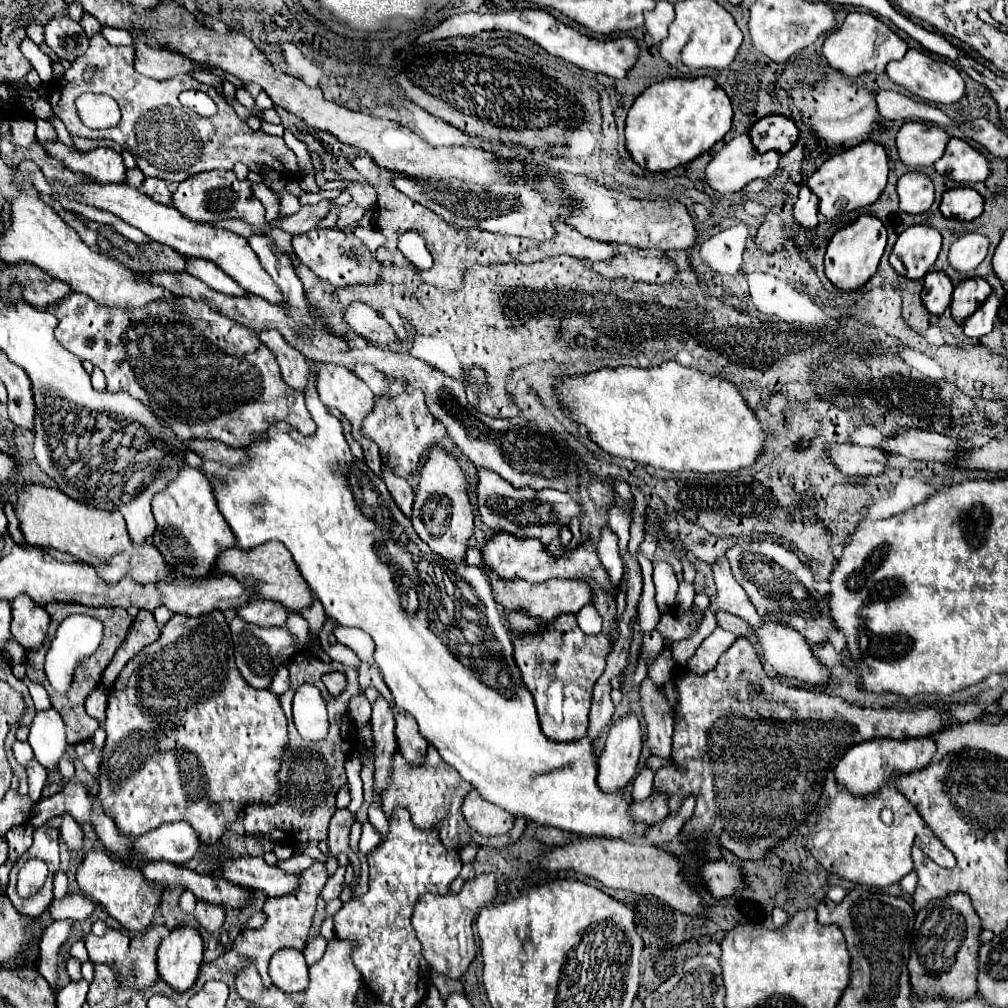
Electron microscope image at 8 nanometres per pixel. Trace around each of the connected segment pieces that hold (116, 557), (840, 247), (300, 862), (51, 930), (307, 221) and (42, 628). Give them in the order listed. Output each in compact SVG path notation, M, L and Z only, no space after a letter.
M25 486L19 500L21 506L17 510L17 516L29 544L41 548L51 546L55 550L71 554L81 562L93 564L97 574L111 584L119 582L125 576L131 576L139 584L161 582L165 576L169 576L171 566L163 560L153 544L135 544L129 538L121 512L109 512L91 504L77 502L63 494L59 488L51 486Z
M861 214L855 222L847 224L845 228L839 228L825 254L825 274L827 278L841 290L857 290L861 288L877 270L877 264L883 256L887 242L887 234L883 228L883 222L877 220L873 214Z
M296 855L292 858L285 860L285 861L279 861L277 863L277 866L288 872L288 873L299 873L311 866L315 862L314 859L312 859L309 856L306 855Z
M57 920L43 932L39 942L39 974L51 984L55 992L57 992L57 952L59 946L69 938L71 928L73 920Z
M325 198L321 200L319 204L315 206L303 206L297 214L285 218L285 220L277 220L277 222L271 222L271 226L277 226L289 234L299 234L299 232L309 232L313 228L317 228L317 224L329 214L331 206L335 206L333 200Z
M19 594L11 602L11 610L13 610L11 634L27 650L29 648L37 648L43 642L45 634L47 634L47 626L49 626L49 614L47 614L47 610L43 606L39 606L27 594Z

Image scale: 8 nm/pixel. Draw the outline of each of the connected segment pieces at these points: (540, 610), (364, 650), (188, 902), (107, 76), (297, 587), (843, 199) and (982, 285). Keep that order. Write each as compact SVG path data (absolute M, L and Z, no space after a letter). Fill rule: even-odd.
M493 576L493 596L505 610L523 608L529 614L533 614L535 618L551 622L561 614L577 614L583 606L591 604L593 588L581 580L553 580L553 582L529 586L527 582L505 582L505 580Z
M337 628L333 634L341 644L351 648L363 662L373 662L375 644L367 632L359 630L359 628Z
M185 890L185 892L181 894L181 898L179 898L179 906L181 906L181 910L183 910L185 914L193 914L195 902L197 902L197 898L195 898L193 894L189 894L189 890Z
M101 32L93 34L89 38L89 48L85 54L81 54L69 70L65 70L65 74L61 78L55 78L51 84L47 84L47 100L49 104L53 106L53 112L63 120L63 124L67 126L67 130L75 136L81 136L81 138L109 138L109 140L115 140L123 150L129 150L133 154L133 158L137 160L137 166L143 170L145 176L153 176L153 178L161 178L165 182L183 182L185 178L193 176L193 174L199 174L199 172L205 172L205 170L233 170L233 164L235 162L243 162L249 170L253 172L259 172L261 168L271 168L271 170L277 170L281 174L289 174L289 178L301 178L301 172L297 168L297 158L295 154L285 146L283 138L277 138L277 136L269 136L265 134L263 130L255 132L247 126L245 120L241 120L233 106L221 98L217 94L215 88L207 86L207 84L201 84L197 82L193 76L187 76L187 74L181 74L181 76L175 76L175 78L169 78L169 80L153 80L153 78L147 78L147 76L141 76L135 72L133 68L133 58L135 58L135 48L133 46L111 46ZM87 66L95 66L97 72L95 76L87 82L83 78L83 72ZM185 90L201 90L205 94L209 94L219 112L211 118L203 118L199 116L197 112L185 108L181 102L179 102L179 94L185 92ZM85 92L93 92L93 94L109 94L119 106L121 106L121 122L117 128L113 130L85 130L85 124L77 118L77 108L75 108L75 98L85 94Z
M267 542L251 550L241 550L241 548L223 550L215 562L211 576L221 576L221 574L231 574L235 580L239 580L245 586L245 590L261 596L263 600L281 602L293 612L299 612L301 608L309 606L313 600L313 592L309 584L301 578L301 572L297 570L289 550L285 550L285 546L281 546L279 542Z
M865 140L825 160L823 166L807 180L807 186L819 196L819 212L825 218L835 218L843 212L851 212L861 206L873 204L881 196L881 190L887 184L887 176L889 176L887 150L877 142Z
M967 278L955 286L953 302L951 302L951 314L955 322L965 322L977 306L981 306L991 294L991 286L985 278Z

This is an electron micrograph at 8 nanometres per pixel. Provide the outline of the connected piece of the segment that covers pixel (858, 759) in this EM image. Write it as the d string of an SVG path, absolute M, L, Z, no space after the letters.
M929 736L921 738L905 738L905 740L893 740L893 738L873 738L861 744L851 746L845 756L835 766L835 778L841 786L849 788L849 792L861 796L861 794L873 794L879 786L883 786L893 772L911 772L925 768L931 758L935 756L937 746L935 740Z

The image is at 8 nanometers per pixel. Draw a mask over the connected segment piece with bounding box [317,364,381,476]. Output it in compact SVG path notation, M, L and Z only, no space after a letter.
M321 364L319 370L319 380L317 380L317 390L319 390L319 398L321 402L325 402L329 408L337 408L341 414L347 416L347 420L351 422L351 436L359 442L359 446L363 448L365 454L365 462L367 466L381 476L381 456L379 456L379 446L363 434L363 420L373 412L375 406L375 394L369 390L369 386L365 382L361 382L361 378L357 378L353 372L349 372L343 366L333 366L333 364Z

